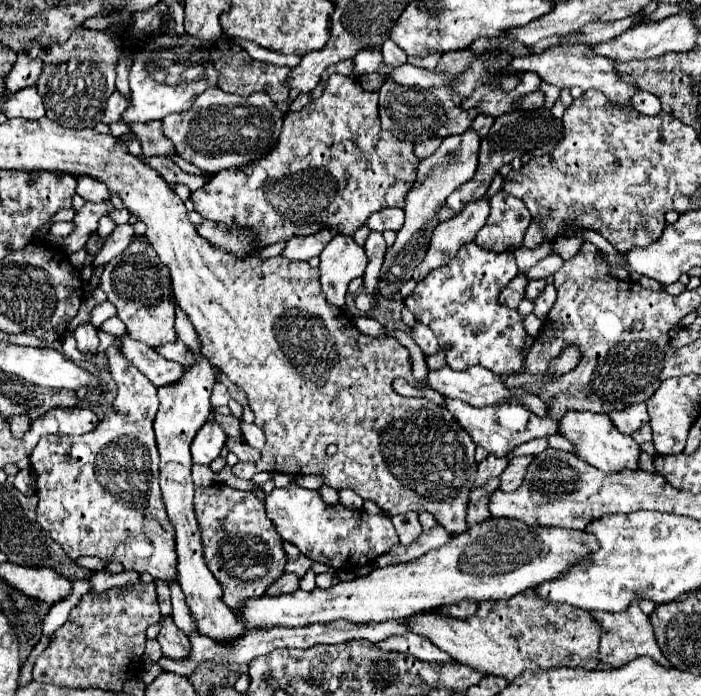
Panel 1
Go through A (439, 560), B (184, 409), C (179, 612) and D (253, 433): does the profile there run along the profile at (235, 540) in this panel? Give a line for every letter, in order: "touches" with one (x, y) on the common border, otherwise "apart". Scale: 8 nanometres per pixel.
A: touches (248, 598)
B: touches (203, 553)
C: apart
D: apart

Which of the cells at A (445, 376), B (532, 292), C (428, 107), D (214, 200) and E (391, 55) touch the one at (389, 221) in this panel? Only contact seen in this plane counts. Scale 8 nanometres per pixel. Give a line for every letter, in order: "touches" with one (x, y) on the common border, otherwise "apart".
A: apart
B: apart
C: apart
D: touches (381, 208)
E: apart

